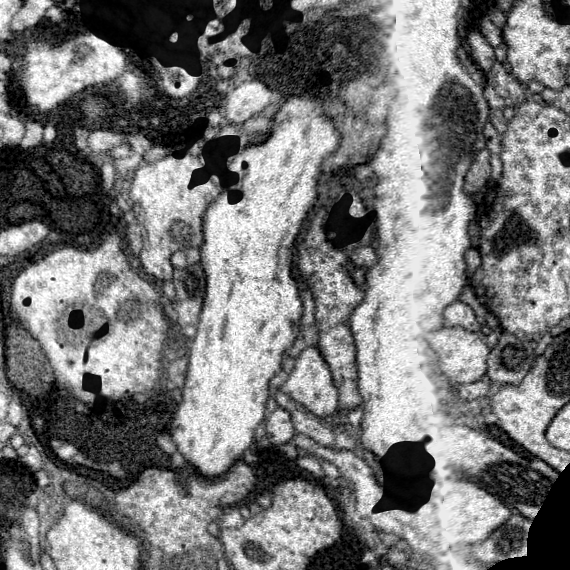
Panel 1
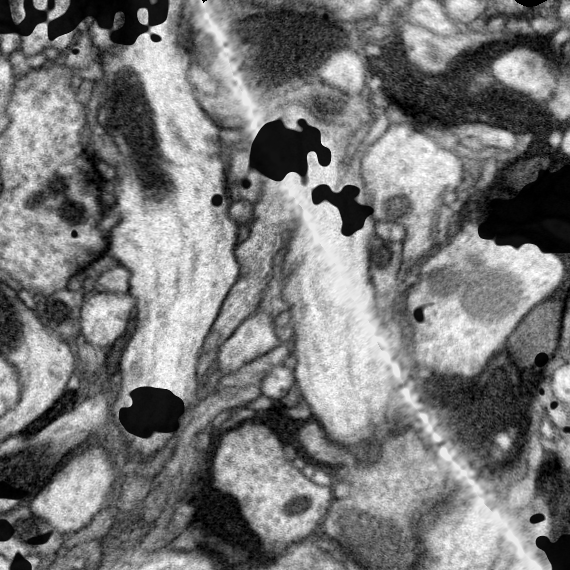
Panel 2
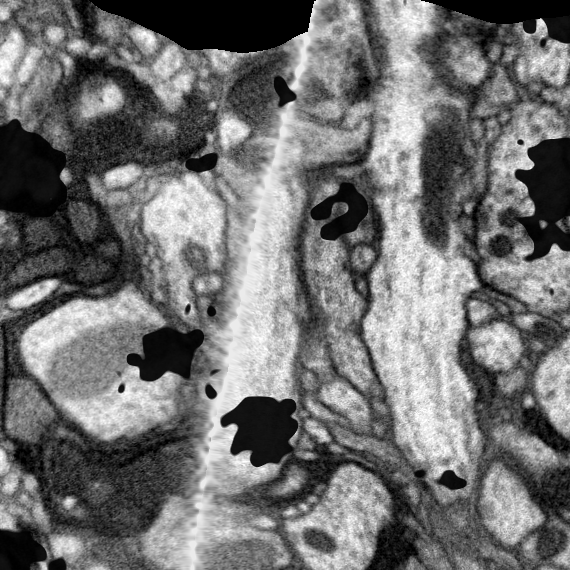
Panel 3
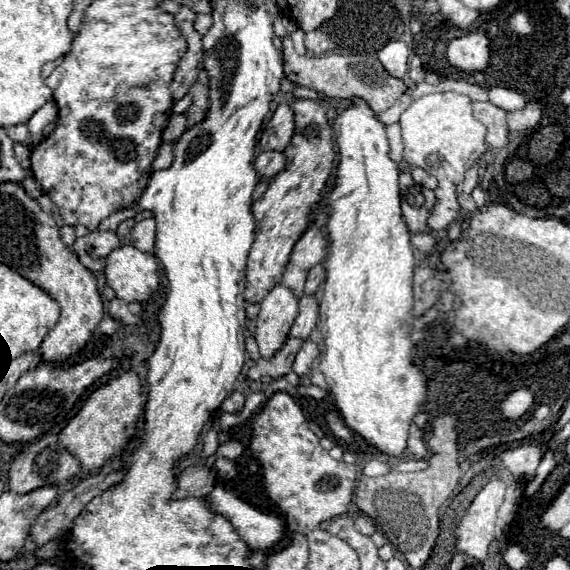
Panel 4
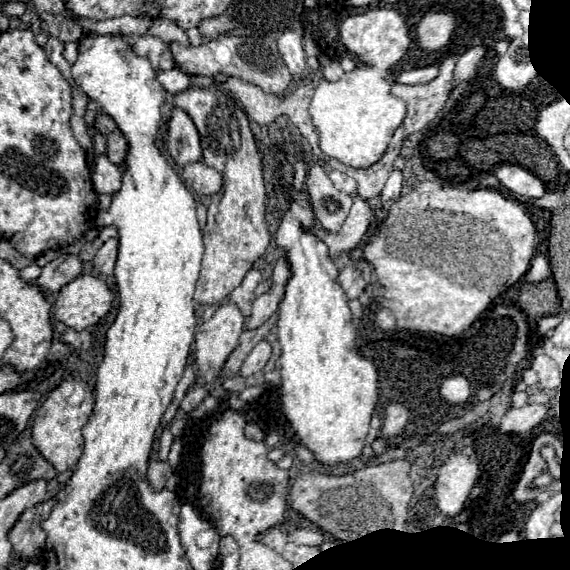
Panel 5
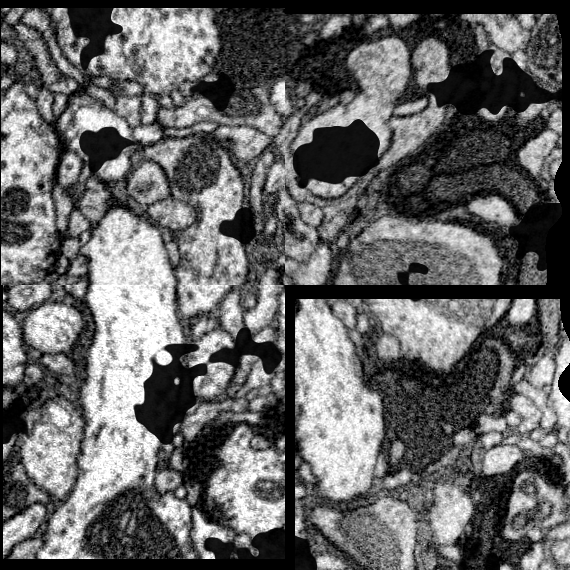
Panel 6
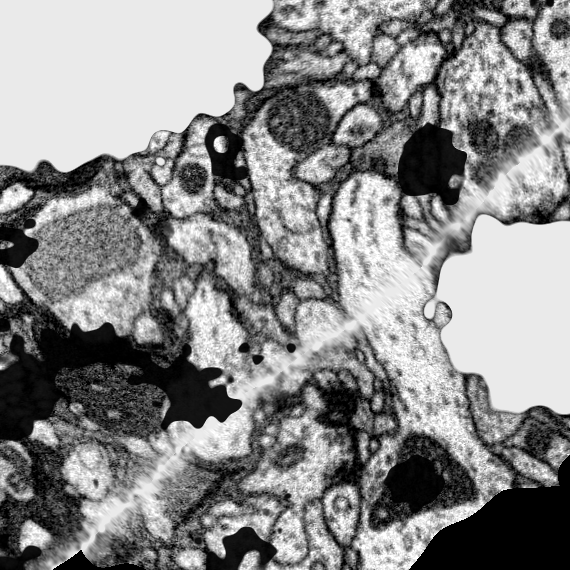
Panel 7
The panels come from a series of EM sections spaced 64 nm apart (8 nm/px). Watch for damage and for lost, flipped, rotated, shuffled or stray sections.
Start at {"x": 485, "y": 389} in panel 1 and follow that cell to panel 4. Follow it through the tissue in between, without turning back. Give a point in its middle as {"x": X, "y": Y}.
{"x": 128, "y": 312}

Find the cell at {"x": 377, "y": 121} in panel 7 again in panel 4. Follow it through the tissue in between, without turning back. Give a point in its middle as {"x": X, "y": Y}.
{"x": 277, "y": 133}

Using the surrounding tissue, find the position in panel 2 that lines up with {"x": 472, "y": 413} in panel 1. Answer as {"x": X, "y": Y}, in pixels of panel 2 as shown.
{"x": 90, "y": 378}

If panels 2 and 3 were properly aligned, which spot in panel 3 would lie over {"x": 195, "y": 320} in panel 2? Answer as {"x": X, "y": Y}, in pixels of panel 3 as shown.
{"x": 396, "y": 369}

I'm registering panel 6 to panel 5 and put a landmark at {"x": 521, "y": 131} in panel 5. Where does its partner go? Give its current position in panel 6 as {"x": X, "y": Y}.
{"x": 497, "y": 161}

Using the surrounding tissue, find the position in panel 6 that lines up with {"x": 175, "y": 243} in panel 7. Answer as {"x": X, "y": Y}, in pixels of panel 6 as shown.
{"x": 318, "y": 280}

